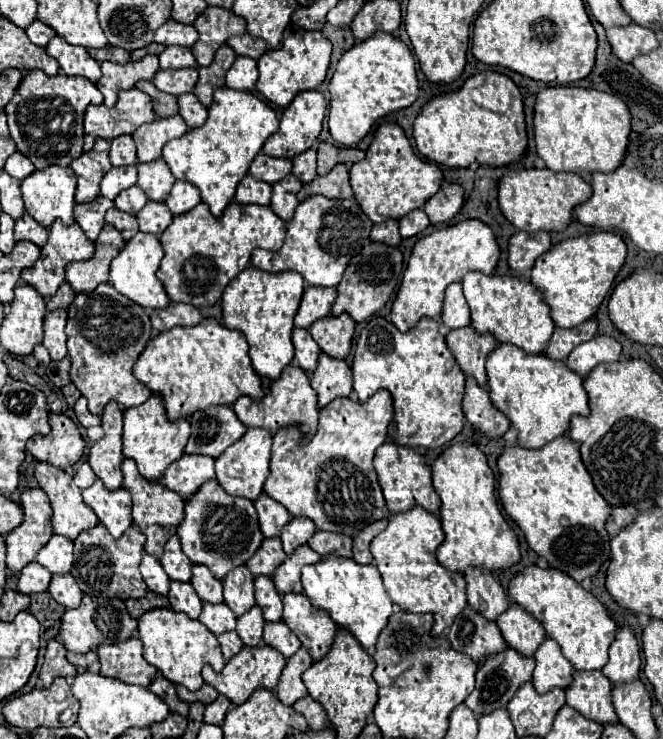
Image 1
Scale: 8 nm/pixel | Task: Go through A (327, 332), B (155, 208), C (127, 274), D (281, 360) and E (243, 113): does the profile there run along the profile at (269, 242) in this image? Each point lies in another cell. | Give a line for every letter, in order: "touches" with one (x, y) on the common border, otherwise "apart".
A: apart
B: touches (168, 226)
C: touches (158, 268)
D: touches (231, 280)
E: touches (211, 212)

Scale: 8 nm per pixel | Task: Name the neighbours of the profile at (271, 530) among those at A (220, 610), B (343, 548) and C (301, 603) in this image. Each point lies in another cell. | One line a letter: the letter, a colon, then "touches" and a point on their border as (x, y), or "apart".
A: apart
B: apart
C: apart

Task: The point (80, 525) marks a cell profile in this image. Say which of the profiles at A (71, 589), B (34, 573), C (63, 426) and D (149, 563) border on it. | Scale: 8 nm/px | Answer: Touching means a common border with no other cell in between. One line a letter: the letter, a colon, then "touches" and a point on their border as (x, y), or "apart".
A: apart
B: apart
C: touches (51, 464)
D: apart

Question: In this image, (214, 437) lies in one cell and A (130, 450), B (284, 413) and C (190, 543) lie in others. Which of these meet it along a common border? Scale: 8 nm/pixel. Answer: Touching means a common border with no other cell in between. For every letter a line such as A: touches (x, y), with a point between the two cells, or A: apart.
A: touches (189, 436)
B: touches (237, 417)
C: apart

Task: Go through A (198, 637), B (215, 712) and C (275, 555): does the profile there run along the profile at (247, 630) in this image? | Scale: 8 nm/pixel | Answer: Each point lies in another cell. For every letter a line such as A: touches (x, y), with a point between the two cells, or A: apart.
A: apart
B: apart
C: apart

